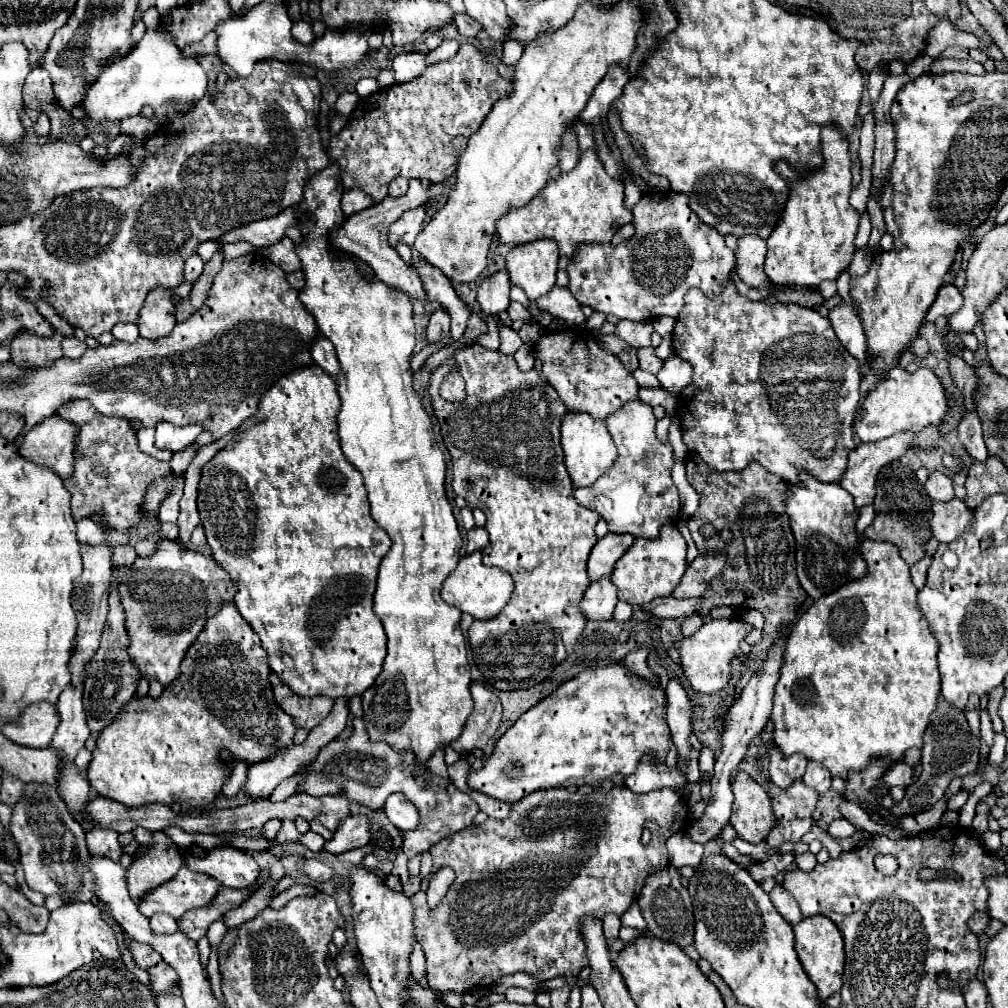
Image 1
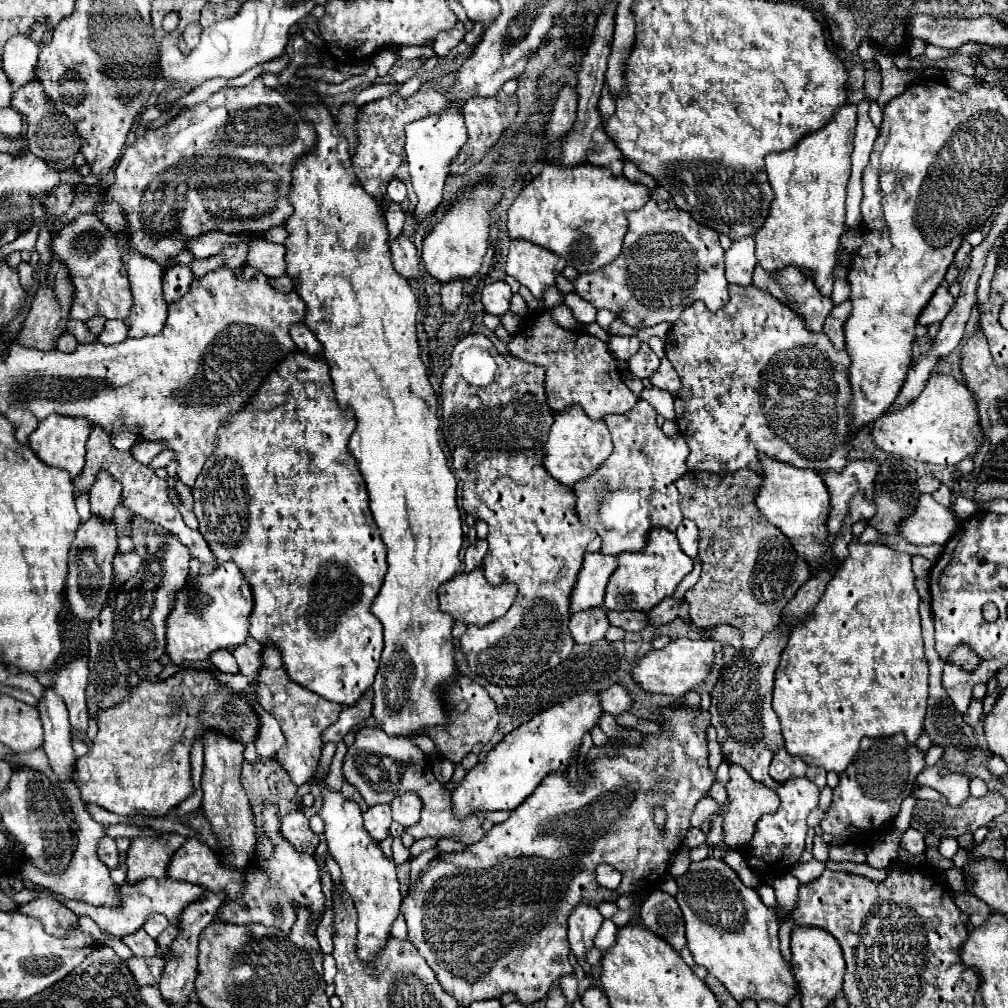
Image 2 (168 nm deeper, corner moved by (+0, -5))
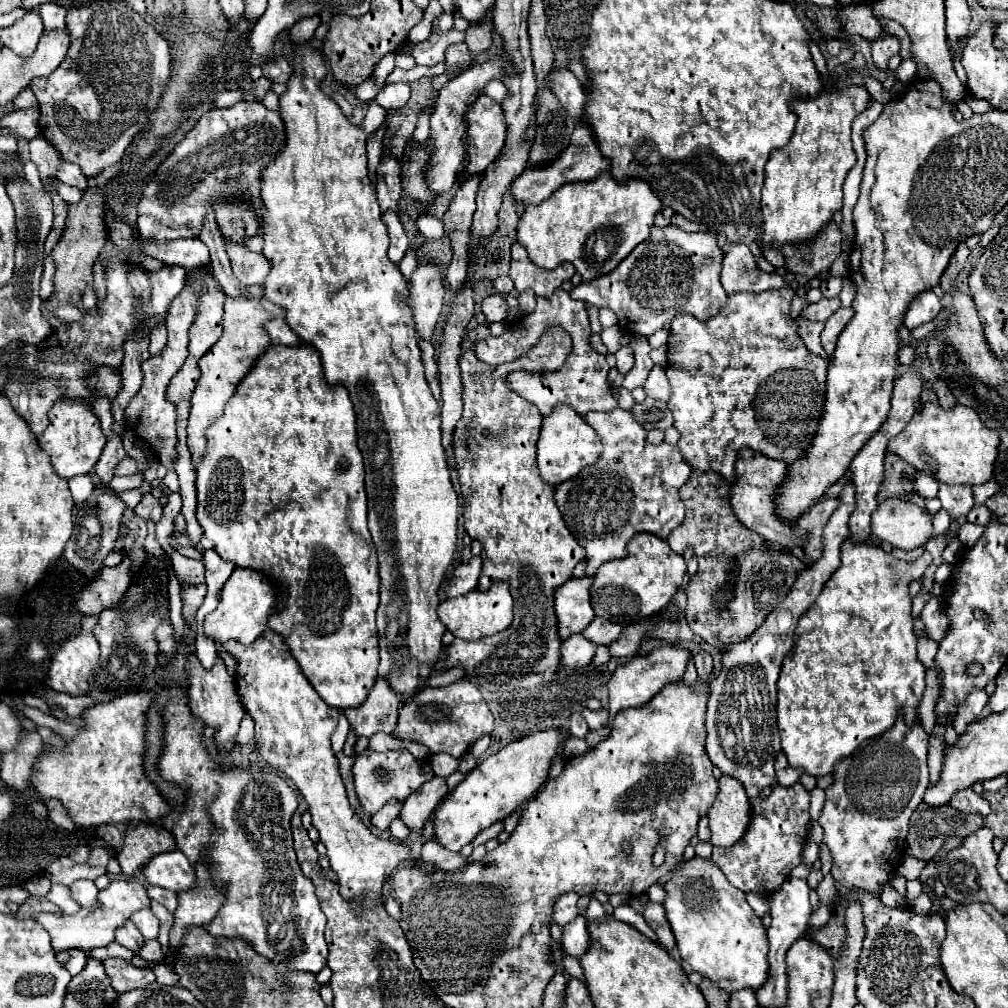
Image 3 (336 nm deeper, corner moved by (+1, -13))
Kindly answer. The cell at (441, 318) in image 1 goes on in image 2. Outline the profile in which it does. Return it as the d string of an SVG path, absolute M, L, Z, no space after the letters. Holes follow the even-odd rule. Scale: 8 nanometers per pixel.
M452 280L442 284L442 308L446 312L454 312L462 300L462 280Z

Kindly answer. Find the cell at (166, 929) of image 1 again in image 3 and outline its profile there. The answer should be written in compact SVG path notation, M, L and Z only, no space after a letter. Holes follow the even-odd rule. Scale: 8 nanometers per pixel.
M149 908L139 910L131 916L133 924L139 928L139 932L143 934L145 940L153 940L159 936L159 920L153 916L153 912Z

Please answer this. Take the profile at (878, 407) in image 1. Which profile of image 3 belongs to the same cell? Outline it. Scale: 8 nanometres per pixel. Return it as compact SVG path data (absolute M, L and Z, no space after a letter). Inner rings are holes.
M937 400L933 402L925 402L923 410L919 410L919 414L915 414L911 418L911 422L905 426L905 430L901 434L897 434L895 438L891 438L891 442L887 444L887 452L901 456L905 462L909 462L911 466L915 466L917 470L929 470L929 462L927 458L935 460L937 468L935 468L935 478L939 482L947 482L947 484L983 484L991 478L993 474L993 462L997 458L997 446L999 446L999 436L995 434L995 430L989 430L981 420L979 414L963 404L955 404L951 410L943 410Z

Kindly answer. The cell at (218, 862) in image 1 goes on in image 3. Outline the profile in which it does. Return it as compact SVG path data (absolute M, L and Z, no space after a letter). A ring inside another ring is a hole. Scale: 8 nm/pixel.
M181 850L157 854L143 868L143 874L149 884L173 890L177 894L187 892L191 886L195 886L195 866Z

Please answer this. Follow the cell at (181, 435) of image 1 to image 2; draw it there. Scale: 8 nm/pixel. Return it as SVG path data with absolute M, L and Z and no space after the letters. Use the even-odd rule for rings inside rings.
M142 442L142 444L136 444L136 446L130 450L130 454L132 454L132 458L138 460L140 464L148 464L156 454L162 452L162 448L164 448L164 446L160 446L160 444Z

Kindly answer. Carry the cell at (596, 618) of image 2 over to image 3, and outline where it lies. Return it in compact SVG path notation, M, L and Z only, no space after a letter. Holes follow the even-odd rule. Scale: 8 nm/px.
M571 634L571 638L563 640L561 644L561 664L569 668L581 668L593 660L595 650L597 644L591 642L585 634Z

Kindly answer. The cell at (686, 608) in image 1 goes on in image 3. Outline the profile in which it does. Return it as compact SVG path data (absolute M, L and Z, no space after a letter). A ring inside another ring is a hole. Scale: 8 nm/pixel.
M595 618L587 628L585 628L585 636L597 644L611 644L615 642L615 638L619 638L619 634L623 632L623 626L615 624L615 622L607 622L603 618Z

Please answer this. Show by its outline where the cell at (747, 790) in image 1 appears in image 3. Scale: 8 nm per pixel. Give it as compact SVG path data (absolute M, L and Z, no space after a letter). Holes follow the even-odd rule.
M725 774L721 776L719 794L707 816L713 846L727 848L743 838L743 830L747 830L747 822L751 818L751 802L735 778Z

